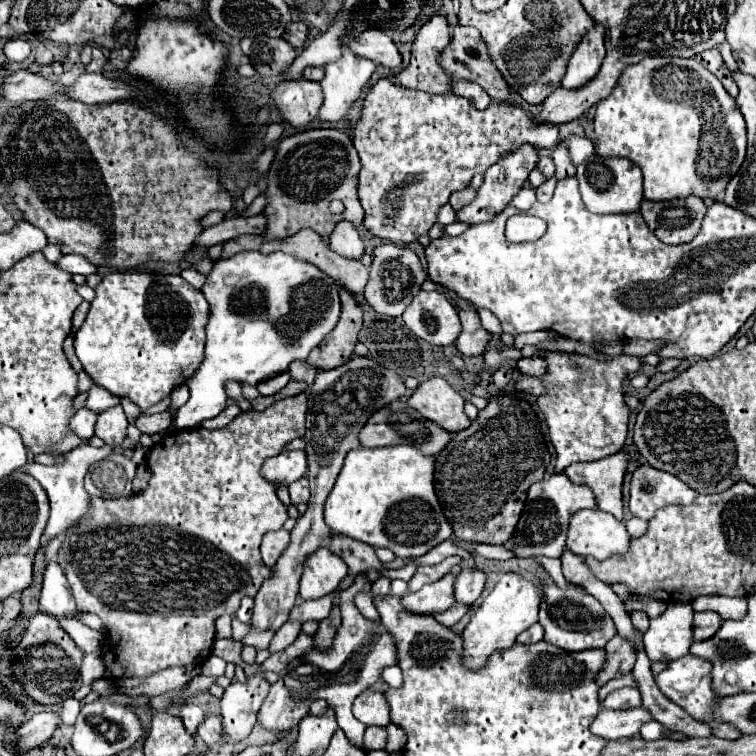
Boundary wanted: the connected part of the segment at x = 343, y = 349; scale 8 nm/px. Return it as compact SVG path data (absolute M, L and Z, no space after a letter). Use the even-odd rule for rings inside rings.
M340 286L340 300L342 314L336 328L306 358L306 362L316 368L338 368L340 364L350 360L354 346L358 342L358 332L362 328L362 308L354 294L348 292L344 286Z

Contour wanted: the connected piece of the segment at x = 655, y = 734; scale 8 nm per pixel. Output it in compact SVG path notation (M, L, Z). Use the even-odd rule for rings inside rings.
M652 720L640 728L640 736L644 740L658 740L658 738L662 738L662 730L664 730L664 726Z

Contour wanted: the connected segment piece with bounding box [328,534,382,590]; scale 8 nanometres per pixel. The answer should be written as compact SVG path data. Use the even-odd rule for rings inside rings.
M334 534L328 548L330 548L332 554L340 556L344 560L344 564L348 566L348 575L336 590L348 588L353 583L355 576L360 572L364 572L364 570L370 570L370 568L382 570L382 562L376 558L374 548L354 540L350 536Z

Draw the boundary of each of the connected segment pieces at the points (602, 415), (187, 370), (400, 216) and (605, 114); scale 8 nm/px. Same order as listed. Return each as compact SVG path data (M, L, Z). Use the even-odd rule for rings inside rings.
M526 346L522 354L540 354L548 360L548 374L542 376L546 394L538 398L538 406L546 414L550 440L556 448L554 470L566 470L576 460L598 460L622 450L630 416L630 408L624 402L622 384L626 372L638 372L642 368L640 358L620 354L608 362L598 362L580 354L544 352L536 346Z
M114 272L114 274L106 274L102 276L102 282L94 288L96 296L90 304L90 312L82 324L82 328L76 332L74 336L74 348L76 348L76 356L78 360L82 362L82 368L86 370L86 374L102 388L106 388L108 392L112 392L114 396L120 396L120 398L130 398L132 402L136 402L142 410L150 408L152 404L160 402L162 398L166 398L178 384L184 384L196 370L198 366L202 364L202 358L204 358L204 340L206 340L206 322L208 322L208 302L206 298L202 296L200 290L196 290L194 286L190 286L186 280L182 280L182 276L178 274L146 274L146 272Z
M386 78L378 80L368 90L354 126L354 146L362 162L358 196L366 212L364 228L388 242L414 242L436 224L438 210L448 202L452 192L466 188L474 174L484 174L492 164L502 160L502 156L518 150L526 142L538 148L553 148L558 145L558 126L552 122L536 124L520 106L510 102L492 102L486 110L476 110L466 98L452 92L430 94L392 86Z
M648 56L646 60L638 62L638 64L632 64L632 66L626 66L614 92L602 100L598 106L596 106L596 116L594 116L594 126L596 126L596 152L600 156L626 156L630 160L634 160L642 174L644 174L644 198L646 200L674 200L678 196L702 196L702 198L720 198L726 184L730 182L730 178L738 172L742 160L744 160L744 154L746 154L746 122L744 122L744 116L742 112L736 108L736 102L734 98L726 92L726 88L722 86L722 82L708 70L704 68L702 64L698 64L698 60L694 58L660 58L660 56Z

